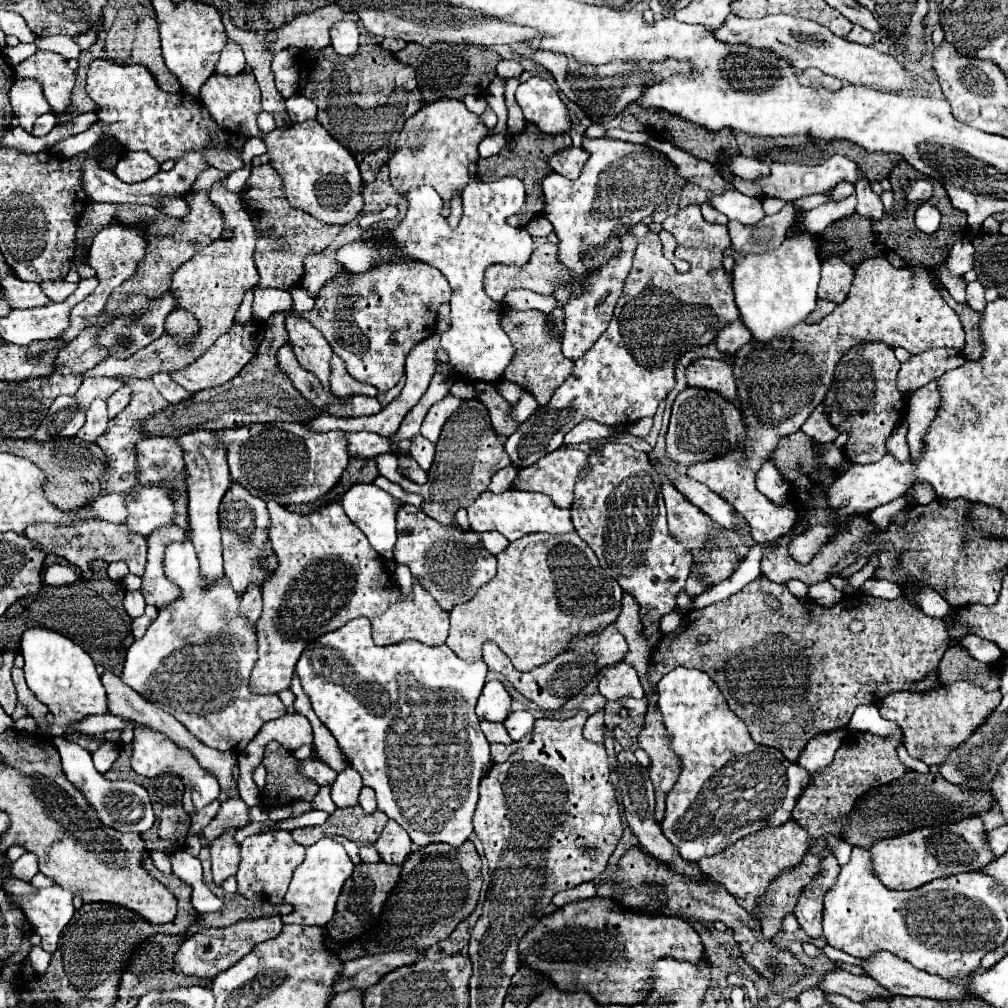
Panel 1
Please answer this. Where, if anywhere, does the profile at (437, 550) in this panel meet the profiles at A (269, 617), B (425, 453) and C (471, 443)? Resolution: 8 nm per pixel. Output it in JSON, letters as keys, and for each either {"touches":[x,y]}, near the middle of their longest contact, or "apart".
{"A":{"touches":[431,595]},"B":"apart","C":{"touches":[433,518]}}

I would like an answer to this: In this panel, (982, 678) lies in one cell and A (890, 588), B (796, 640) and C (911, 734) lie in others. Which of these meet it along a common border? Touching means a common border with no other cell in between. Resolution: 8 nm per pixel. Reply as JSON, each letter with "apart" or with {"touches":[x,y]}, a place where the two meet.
{"A":"apart","B":{"touches":[941,658]},"C":{"touches":[970,681]}}

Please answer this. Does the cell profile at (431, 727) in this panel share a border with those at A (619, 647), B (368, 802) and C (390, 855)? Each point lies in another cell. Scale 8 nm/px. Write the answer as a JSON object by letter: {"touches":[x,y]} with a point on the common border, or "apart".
{"A":{"touches":[485,663]},"B":{"touches":[374,794]},"C":{"touches":[403,829]}}

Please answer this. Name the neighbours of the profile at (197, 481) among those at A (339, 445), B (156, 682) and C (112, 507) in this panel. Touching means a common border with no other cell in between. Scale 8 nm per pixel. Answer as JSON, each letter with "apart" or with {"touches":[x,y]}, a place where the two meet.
{"A":{"touches":[226,454]},"B":{"touches":[198,566]},"C":"apart"}

